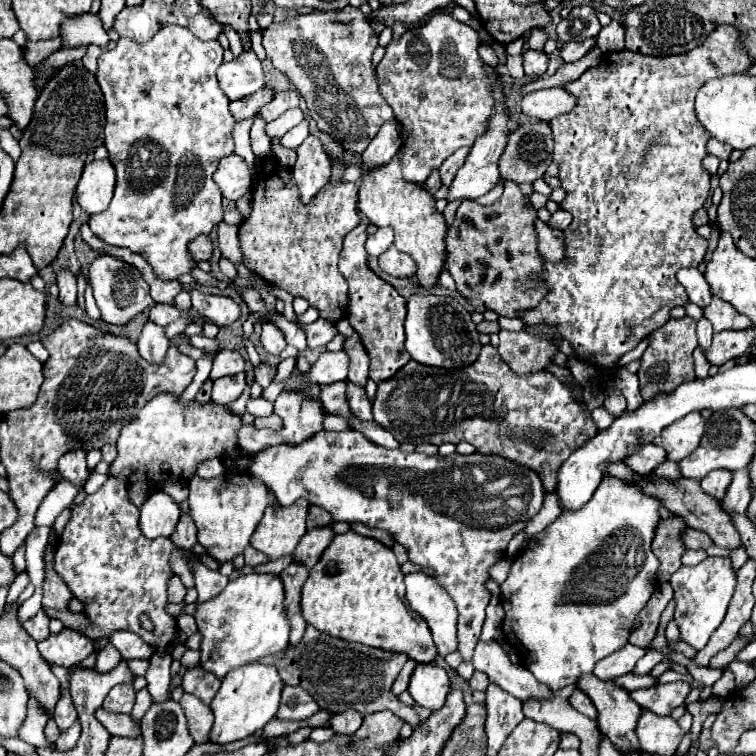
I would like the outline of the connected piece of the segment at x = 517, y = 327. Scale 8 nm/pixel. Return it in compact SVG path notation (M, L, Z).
M499 317L498 324L500 330L509 330L512 332L520 331L525 326L525 324L520 319L510 319L506 317Z

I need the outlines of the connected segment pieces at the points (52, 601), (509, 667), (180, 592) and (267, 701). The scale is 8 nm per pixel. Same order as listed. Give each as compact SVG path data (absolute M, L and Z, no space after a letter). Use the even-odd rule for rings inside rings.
M50 542L46 546L46 554L44 554L46 578L44 578L44 600L42 600L42 606L44 608L62 608L64 610L68 600L72 598L72 592L68 590L64 580L60 580L60 576L56 576L56 572L52 568L54 550L56 550L56 542Z
M496 640L478 642L472 664L476 670L484 672L490 678L490 682L494 682L496 686L500 686L502 690L510 692L520 700L526 698L538 700L540 690L550 690L544 684L540 684L524 666L514 664Z
M174 576L170 580L170 586L168 586L168 600L170 602L182 602L186 596L186 586L180 582L178 576Z
M260 662L240 666L232 672L228 672L228 678L224 678L218 694L212 700L212 712L214 712L214 726L210 730L210 742L214 744L230 744L236 740L244 740L256 730L262 730L278 712L280 706L280 692L284 688L284 682L280 680L276 668L262 666Z

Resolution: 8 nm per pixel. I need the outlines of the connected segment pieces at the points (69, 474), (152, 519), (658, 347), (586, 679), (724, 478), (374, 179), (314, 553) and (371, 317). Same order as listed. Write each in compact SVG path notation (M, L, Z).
M72 450L64 454L58 462L58 472L62 474L64 480L72 484L82 484L88 478L88 464L86 464L86 450Z
M164 492L152 494L140 510L140 530L146 538L170 538L180 518L180 506Z
M686 316L682 320L670 318L662 328L652 332L650 334L650 346L644 352L642 366L638 370L642 398L652 400L652 396L656 396L656 392L672 392L672 388L676 388L676 384L696 380L694 360L692 360L692 352L696 346L698 346L696 320L692 320L690 316Z
M594 674L592 676L580 676L580 684L576 684L576 686L596 706L596 710L598 710L598 726L604 732L604 736L608 736L608 740L612 740L612 744L616 744L616 750L622 752L622 754L630 752L630 750L640 752L640 748L638 748L640 744L636 740L636 732L634 730L636 730L636 720L640 718L642 708L630 698L630 694L624 688L616 686L614 682L604 682L604 680L596 678Z
M712 470L704 480L702 480L702 490L716 500L722 500L728 486L732 482L732 472L730 470Z
M394 156L390 164L362 174L362 168L348 166L339 181L360 182L360 212L378 228L390 226L394 230L394 246L406 252L416 262L416 282L422 288L432 288L438 284L438 276L444 266L444 236L448 230L446 218L436 210L436 204L422 186L404 182L400 174L400 160Z
M330 526L308 530L308 532L302 536L300 544L296 546L294 560L300 560L306 568L312 568L312 566L320 560L324 548L332 542L332 538L334 538L334 532L332 532Z
M362 216L360 224L348 232L344 238L344 250L340 256L340 272L346 276L350 286L348 294L348 322L360 334L364 350L370 356L370 380L384 382L390 380L404 364L410 362L410 356L404 348L404 320L406 320L406 300L382 278L378 278L366 264L366 228L368 220Z

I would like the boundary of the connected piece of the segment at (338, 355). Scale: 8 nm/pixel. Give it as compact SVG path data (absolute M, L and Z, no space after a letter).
M344 350L340 352L324 352L306 372L304 382L300 382L300 388L310 386L324 386L332 382L344 382L348 376L348 354Z

